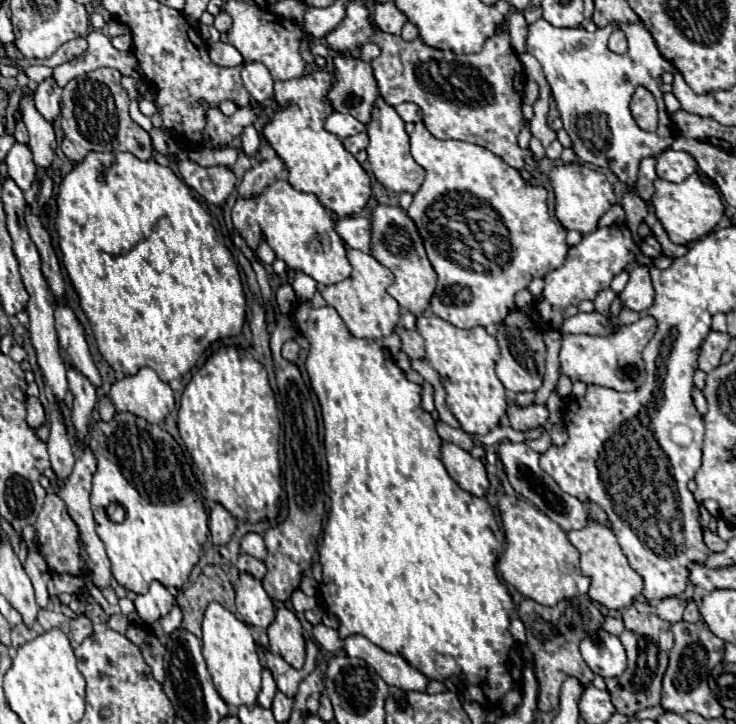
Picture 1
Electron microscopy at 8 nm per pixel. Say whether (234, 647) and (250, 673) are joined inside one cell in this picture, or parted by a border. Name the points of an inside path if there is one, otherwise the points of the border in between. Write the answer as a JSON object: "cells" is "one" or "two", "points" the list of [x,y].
{"cells":"one","points":[[244,664]]}

